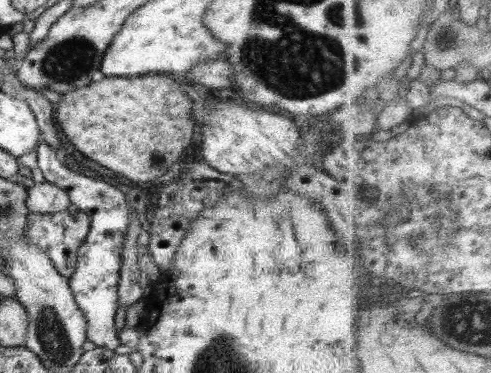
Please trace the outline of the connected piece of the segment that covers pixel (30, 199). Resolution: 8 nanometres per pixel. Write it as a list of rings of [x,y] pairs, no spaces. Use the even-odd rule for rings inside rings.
[[[45,181],[28,188],[26,206],[31,213],[52,214],[68,209],[71,205],[68,193]]]

